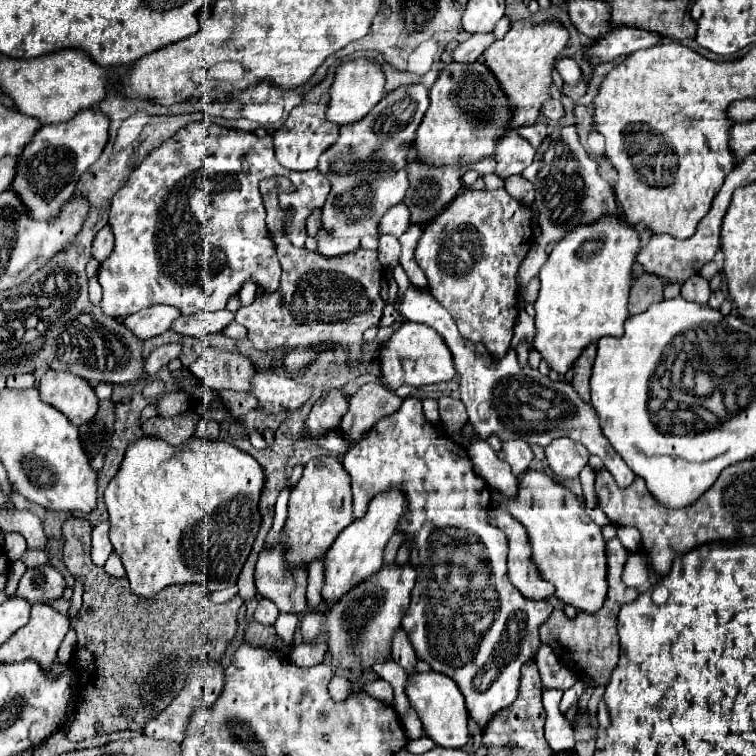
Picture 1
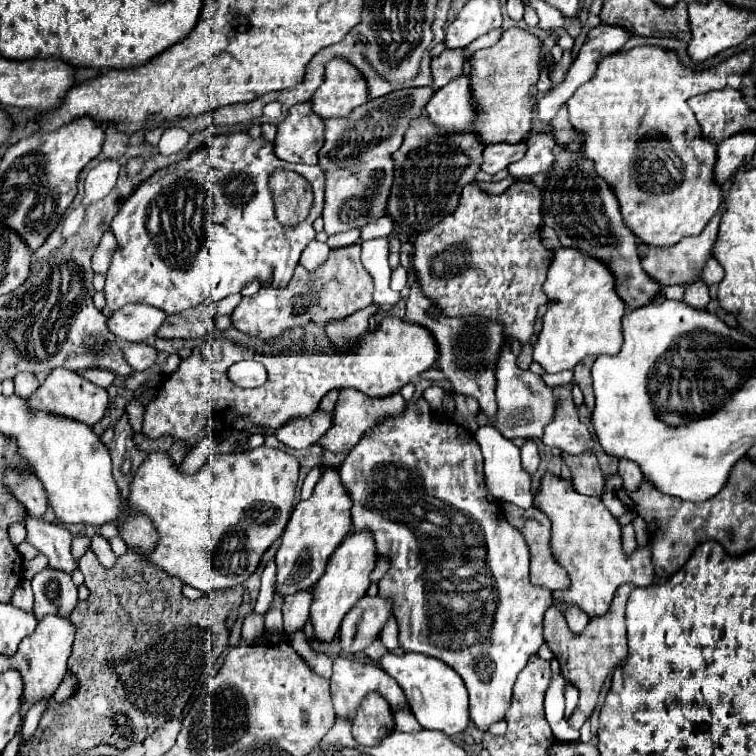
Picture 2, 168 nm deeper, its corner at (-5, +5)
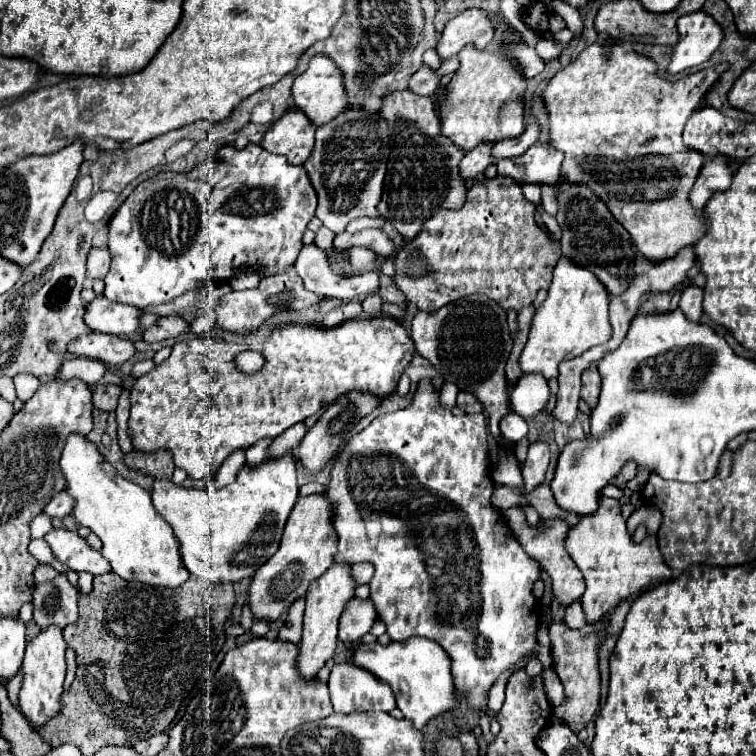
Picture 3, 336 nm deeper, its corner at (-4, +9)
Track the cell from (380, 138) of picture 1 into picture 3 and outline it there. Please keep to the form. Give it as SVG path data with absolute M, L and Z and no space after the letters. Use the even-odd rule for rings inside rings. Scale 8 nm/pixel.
M346 109L336 119L316 129L316 145L312 155L304 161L304 169L312 181L312 187L318 195L318 209L316 217L334 233L342 233L350 219L354 217L380 217L376 205L382 195L382 183L386 177L386 163L388 163L388 125L380 117L372 119L364 109Z

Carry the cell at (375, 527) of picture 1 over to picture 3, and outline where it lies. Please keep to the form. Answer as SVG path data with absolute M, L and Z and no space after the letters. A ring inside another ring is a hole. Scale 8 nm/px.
M334 563L322 577L312 581L306 593L306 613L304 613L304 631L302 631L302 641L298 645L298 659L296 659L296 669L298 675L306 681L316 679L318 671L324 667L328 659L332 659L334 649L336 649L336 633L338 633L338 619L342 615L342 609L346 603L354 597L354 579L350 575L350 565L344 563Z

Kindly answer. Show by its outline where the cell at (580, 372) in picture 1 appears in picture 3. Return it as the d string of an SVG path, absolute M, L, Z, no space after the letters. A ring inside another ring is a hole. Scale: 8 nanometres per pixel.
M592 365L584 375L582 375L582 399L594 409L598 405L600 397L600 373Z

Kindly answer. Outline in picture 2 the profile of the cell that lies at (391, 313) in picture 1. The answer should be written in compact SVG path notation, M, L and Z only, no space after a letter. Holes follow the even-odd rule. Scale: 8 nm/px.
M373 303L371 307L365 307L357 313L353 313L351 317L343 319L343 321L331 321L325 325L325 335L341 349L349 349L351 345L355 345L369 327L369 317L373 317L375 313L379 313L379 305Z

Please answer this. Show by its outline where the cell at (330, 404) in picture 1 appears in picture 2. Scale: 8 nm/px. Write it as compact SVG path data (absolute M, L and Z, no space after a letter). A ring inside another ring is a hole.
M317 409L311 417L299 417L299 421L291 421L291 425L283 425L283 429L275 429L275 437L291 447L305 449L317 443L333 425L333 415L329 411Z

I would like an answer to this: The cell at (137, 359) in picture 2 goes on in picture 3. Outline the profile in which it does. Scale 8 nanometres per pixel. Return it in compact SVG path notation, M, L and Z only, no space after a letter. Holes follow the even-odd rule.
M88 333L70 341L68 353L76 357L102 361L108 365L118 365L128 361L136 353L136 347L132 341L122 337L110 337L106 333Z

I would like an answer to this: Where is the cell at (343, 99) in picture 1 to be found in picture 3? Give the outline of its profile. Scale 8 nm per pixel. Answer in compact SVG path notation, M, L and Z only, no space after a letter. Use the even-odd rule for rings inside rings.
M318 55L310 59L308 69L294 79L292 97L294 97L294 107L300 109L316 127L332 121L338 113L342 113L348 107L342 73L336 69L334 61L330 61L330 57L326 55Z

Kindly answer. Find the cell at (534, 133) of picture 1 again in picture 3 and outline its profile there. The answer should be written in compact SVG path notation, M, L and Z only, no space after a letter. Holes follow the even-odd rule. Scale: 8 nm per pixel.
M536 143L522 157L498 161L498 171L506 177L512 177L520 185L526 183L554 185L558 181L562 159L564 155L560 151Z

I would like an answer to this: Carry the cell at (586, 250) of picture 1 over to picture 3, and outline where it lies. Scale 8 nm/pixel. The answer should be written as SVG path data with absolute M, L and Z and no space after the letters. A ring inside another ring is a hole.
M562 257L554 269L554 279L548 289L546 301L536 309L532 319L528 343L520 353L520 369L524 373L538 371L546 379L558 377L558 365L562 361L574 359L588 351L590 347L602 345L610 339L608 323L608 291L598 283L594 273Z

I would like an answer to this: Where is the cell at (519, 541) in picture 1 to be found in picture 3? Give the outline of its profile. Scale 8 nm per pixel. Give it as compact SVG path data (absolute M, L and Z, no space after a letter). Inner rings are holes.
M520 507L516 509L508 509L506 513L506 521L510 525L510 531L512 535L520 541L520 545L524 547L524 551L536 559L550 575L552 579L552 593L554 597L564 605L568 607L570 603L578 601L586 589L586 583L584 583L584 577L580 573L580 569L576 567L576 563L572 561L570 553L566 553L566 547L564 547L564 541L566 541L566 533L568 533L568 523L564 519L550 519L550 521L540 521L536 527L530 527L526 523L526 517L522 513Z

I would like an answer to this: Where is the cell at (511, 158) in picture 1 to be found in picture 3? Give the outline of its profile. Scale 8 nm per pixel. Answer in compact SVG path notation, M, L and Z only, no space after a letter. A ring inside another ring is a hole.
M484 141L480 143L478 147L474 147L472 151L466 153L466 157L462 159L462 179L468 181L468 179L476 179L478 175L484 173L484 169L492 163L492 155L490 155L490 147L492 143L490 141Z

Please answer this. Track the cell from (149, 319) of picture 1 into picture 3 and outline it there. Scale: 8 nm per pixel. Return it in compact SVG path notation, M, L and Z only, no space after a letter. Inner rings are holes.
M104 295L86 305L84 321L92 331L110 335L134 335L140 325L140 309L124 303L108 301Z

